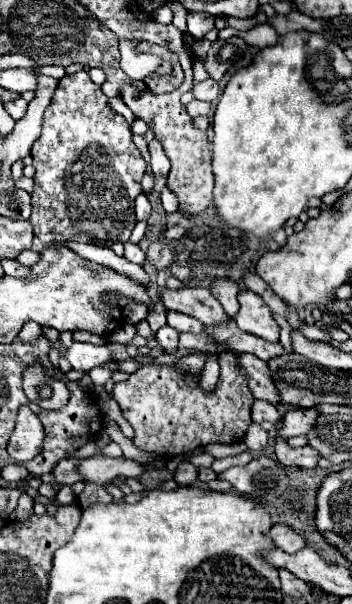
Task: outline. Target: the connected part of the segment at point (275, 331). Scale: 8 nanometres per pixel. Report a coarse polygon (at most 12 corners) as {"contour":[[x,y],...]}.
{"contour":[[250,290],[238,294],[238,328],[278,342],[280,326]]}

